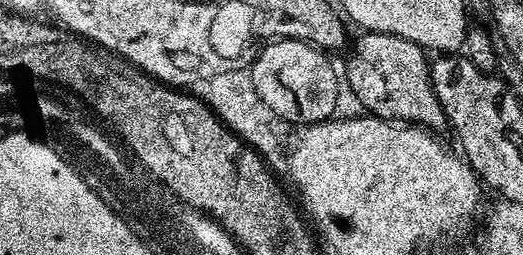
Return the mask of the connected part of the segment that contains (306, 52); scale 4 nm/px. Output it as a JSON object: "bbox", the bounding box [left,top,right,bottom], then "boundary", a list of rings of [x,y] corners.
{"bbox":[253,39,337,123],"boundary":[[[278,39],[266,44],[256,57],[253,89],[263,104],[274,105],[287,120],[295,121],[291,123],[324,123],[336,114],[333,112],[337,109],[337,73],[317,46],[308,41]]]}

